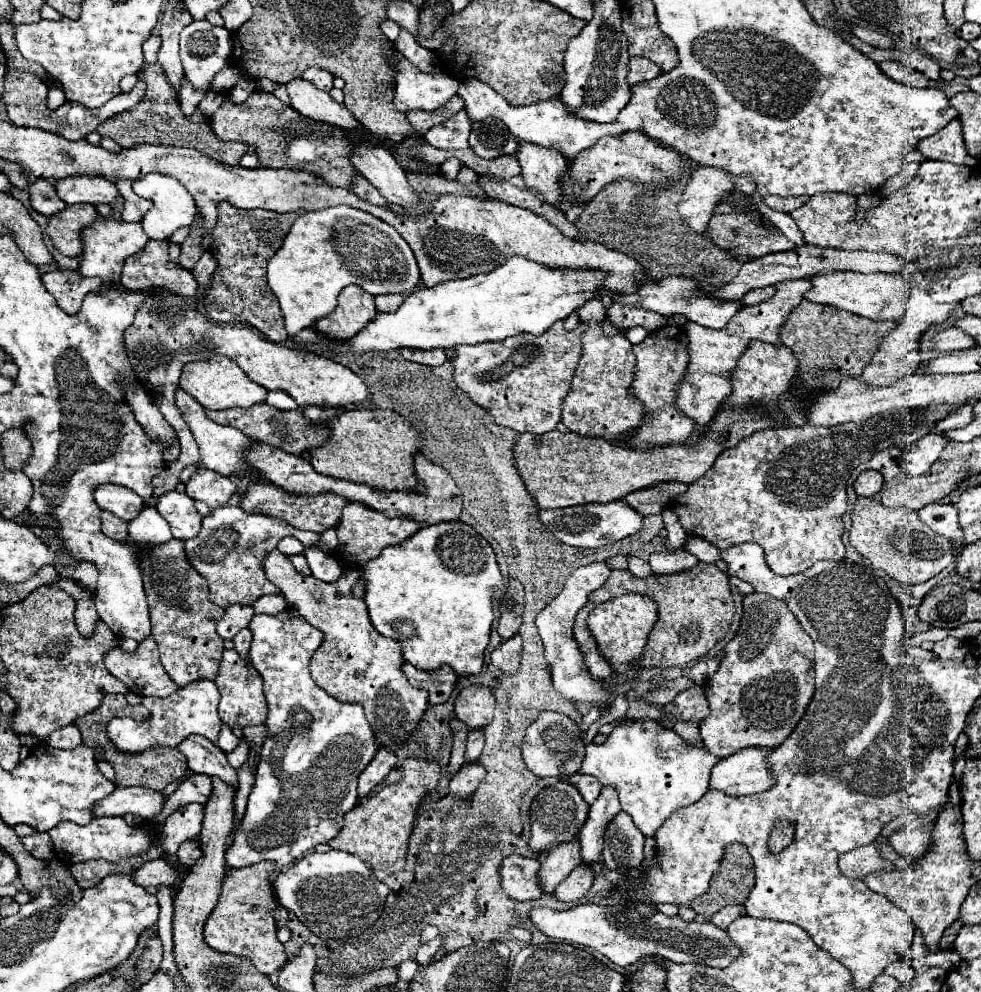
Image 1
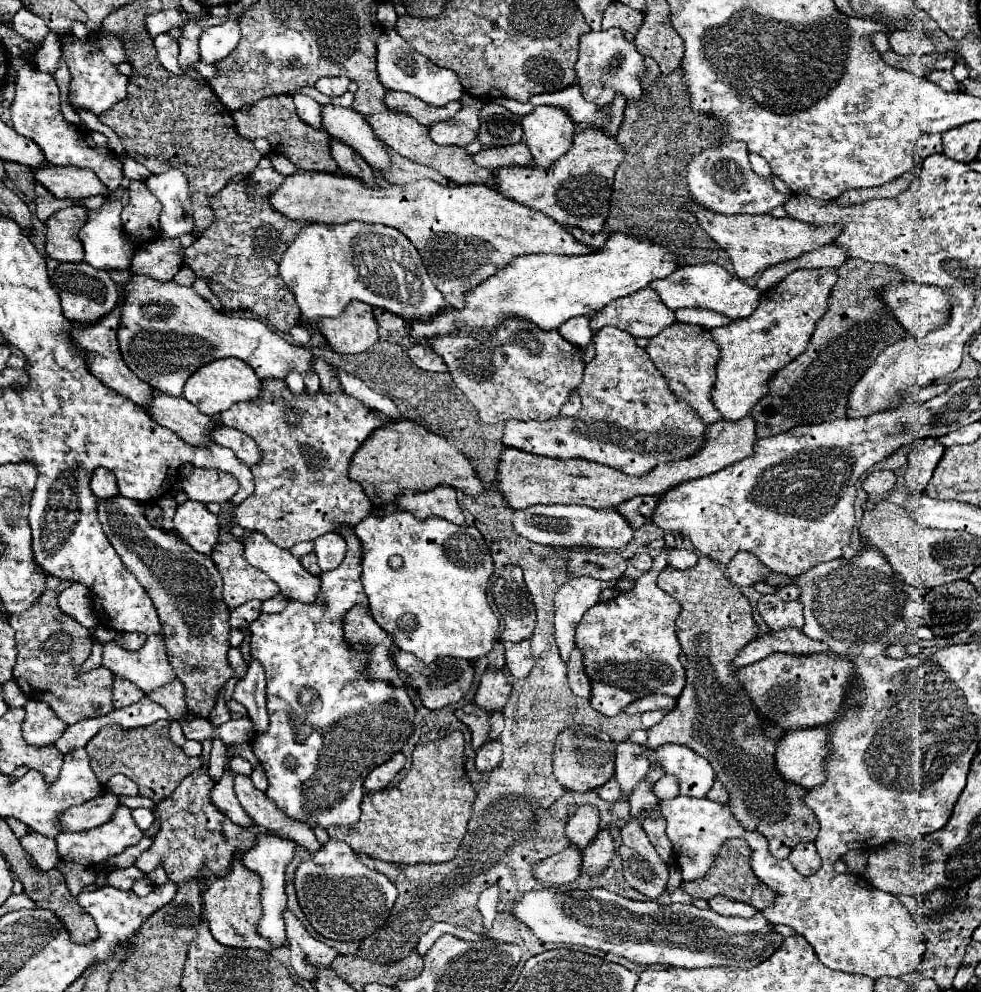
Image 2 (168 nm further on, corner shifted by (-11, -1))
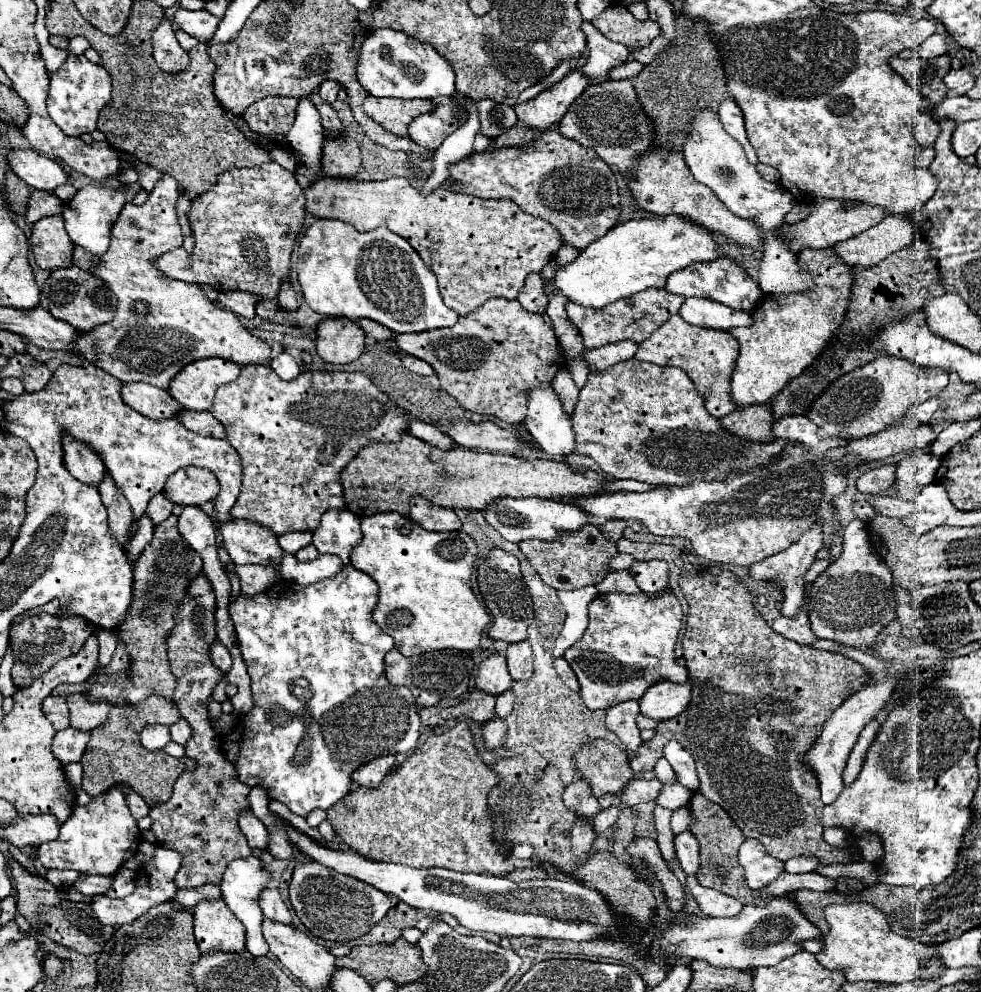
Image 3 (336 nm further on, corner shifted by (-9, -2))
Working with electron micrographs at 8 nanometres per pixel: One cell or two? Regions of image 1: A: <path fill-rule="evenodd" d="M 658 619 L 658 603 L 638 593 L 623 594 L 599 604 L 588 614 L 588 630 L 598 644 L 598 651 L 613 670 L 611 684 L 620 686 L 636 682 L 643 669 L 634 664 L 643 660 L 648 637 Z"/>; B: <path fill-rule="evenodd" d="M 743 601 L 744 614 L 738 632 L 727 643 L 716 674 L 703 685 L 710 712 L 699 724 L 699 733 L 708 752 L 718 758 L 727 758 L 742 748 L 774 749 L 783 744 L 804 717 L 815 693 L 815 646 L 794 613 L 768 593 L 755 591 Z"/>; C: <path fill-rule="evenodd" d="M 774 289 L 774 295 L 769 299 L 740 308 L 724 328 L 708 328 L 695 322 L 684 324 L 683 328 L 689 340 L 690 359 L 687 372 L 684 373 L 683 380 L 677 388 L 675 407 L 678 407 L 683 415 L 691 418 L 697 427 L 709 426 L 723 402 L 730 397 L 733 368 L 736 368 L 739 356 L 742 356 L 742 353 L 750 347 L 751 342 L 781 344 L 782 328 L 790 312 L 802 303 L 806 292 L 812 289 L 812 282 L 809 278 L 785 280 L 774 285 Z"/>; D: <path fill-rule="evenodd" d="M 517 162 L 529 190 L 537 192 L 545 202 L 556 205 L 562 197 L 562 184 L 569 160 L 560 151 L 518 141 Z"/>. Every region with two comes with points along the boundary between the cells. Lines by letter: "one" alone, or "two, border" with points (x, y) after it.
A: one
B: one
C: one
D: one

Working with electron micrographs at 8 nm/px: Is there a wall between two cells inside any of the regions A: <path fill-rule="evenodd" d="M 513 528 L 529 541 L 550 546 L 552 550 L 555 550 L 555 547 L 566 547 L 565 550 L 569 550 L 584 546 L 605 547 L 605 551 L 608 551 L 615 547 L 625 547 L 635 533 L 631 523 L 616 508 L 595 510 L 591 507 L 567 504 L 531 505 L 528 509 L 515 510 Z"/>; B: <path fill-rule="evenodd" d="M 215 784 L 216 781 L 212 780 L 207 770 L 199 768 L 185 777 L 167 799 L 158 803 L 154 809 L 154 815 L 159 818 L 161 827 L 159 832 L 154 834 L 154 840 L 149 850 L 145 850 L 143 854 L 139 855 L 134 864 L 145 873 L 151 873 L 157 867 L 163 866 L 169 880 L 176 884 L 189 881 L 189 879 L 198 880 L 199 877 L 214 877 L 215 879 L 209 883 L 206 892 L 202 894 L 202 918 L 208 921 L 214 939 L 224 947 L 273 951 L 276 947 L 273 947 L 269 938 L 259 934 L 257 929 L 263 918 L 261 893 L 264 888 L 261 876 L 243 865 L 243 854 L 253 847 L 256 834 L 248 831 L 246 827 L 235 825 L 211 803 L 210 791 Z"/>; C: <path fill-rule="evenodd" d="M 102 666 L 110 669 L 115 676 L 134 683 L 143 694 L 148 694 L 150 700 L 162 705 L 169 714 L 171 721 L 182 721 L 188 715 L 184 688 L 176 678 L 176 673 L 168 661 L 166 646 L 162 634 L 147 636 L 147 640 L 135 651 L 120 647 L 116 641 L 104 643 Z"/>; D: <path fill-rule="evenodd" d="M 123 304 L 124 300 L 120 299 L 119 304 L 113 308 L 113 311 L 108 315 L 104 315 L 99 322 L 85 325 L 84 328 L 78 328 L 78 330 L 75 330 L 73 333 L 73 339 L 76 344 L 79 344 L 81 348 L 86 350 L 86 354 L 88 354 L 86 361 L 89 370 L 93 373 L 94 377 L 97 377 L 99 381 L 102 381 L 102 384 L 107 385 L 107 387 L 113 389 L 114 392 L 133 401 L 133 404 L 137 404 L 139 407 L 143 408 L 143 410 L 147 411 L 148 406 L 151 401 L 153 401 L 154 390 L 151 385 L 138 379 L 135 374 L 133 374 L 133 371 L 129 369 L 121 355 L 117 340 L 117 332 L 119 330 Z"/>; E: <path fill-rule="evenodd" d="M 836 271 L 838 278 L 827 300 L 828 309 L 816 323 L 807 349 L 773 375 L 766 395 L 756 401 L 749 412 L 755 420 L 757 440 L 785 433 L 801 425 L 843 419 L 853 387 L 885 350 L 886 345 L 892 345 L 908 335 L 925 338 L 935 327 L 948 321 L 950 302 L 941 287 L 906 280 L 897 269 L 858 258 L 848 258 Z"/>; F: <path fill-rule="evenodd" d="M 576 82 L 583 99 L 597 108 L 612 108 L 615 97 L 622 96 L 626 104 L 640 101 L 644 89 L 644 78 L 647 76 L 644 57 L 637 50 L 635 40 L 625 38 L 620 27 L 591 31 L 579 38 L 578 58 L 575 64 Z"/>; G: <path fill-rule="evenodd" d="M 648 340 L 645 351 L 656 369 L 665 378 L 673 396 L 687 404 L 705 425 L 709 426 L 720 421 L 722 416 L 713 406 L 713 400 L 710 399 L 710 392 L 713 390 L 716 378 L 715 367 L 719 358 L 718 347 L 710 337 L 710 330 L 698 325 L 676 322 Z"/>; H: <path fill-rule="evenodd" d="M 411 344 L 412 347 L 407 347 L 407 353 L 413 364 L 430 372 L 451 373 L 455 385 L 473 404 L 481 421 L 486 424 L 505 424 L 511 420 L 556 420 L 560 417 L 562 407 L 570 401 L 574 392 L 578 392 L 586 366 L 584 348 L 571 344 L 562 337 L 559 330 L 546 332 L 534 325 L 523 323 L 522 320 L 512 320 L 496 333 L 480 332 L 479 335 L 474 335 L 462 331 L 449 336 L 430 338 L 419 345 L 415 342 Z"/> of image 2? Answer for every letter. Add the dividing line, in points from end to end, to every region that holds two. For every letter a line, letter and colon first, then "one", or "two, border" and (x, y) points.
A: one
B: two, border (243, 852), (238, 849), (231, 857), (228, 870), (215, 878)
C: two, border (176, 678), (162, 686), (148, 694)
D: one
E: two, border (905, 280), (887, 284), (882, 283), (873, 293), (909, 334)
F: one
G: one
H: two, border (425, 342), (442, 358), (448, 371)

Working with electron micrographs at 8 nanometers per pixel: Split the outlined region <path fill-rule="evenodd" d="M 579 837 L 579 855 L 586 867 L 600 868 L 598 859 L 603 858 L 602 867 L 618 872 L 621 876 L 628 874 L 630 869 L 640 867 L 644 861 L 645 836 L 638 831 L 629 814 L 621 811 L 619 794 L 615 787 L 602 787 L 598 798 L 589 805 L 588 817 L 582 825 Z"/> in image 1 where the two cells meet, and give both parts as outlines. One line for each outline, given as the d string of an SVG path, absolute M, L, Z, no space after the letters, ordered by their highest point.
M602 787L598 798L589 805L588 817L579 833L579 855L586 867L600 868L598 859L603 851L607 824L621 812L619 794L615 787Z
M621 811L607 824L604 833L602 867L621 876L640 867L644 861L645 836L638 831L629 814Z

